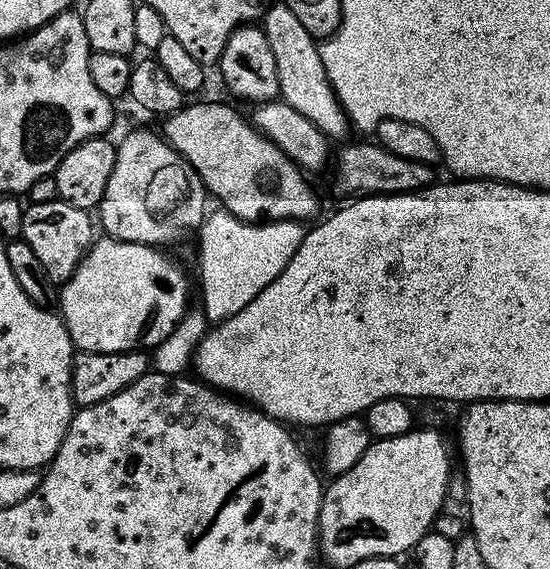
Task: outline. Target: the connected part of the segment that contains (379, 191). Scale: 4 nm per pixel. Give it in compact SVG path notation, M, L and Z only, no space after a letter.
M346 142L337 149L333 161L334 188L342 198L357 198L360 196L395 196L401 192L420 192L435 183L435 165L425 164L412 158L400 158L400 154L392 154L382 144L350 144Z

